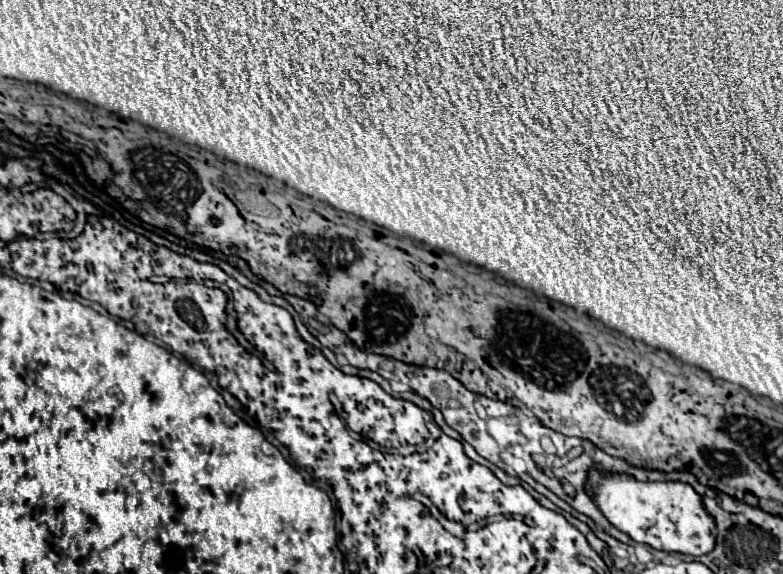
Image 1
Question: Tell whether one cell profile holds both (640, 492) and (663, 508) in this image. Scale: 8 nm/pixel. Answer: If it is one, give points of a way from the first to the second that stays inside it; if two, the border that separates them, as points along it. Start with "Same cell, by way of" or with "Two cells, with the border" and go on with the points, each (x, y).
Same cell, by way of (656, 497)

